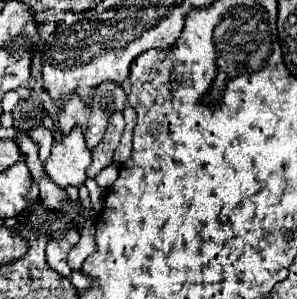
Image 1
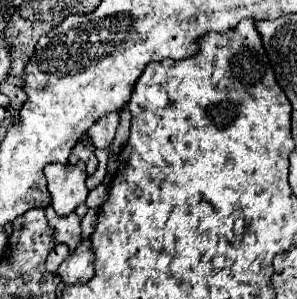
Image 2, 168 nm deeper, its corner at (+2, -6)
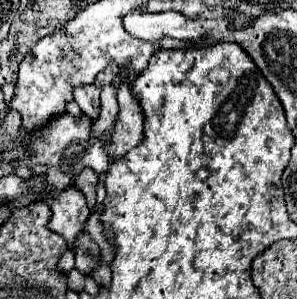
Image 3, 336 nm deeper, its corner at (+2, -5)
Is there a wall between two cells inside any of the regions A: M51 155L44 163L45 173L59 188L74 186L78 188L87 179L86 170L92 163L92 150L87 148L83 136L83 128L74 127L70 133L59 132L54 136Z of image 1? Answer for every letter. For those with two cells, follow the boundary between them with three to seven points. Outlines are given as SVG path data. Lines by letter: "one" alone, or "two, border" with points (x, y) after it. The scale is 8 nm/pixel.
A: one

